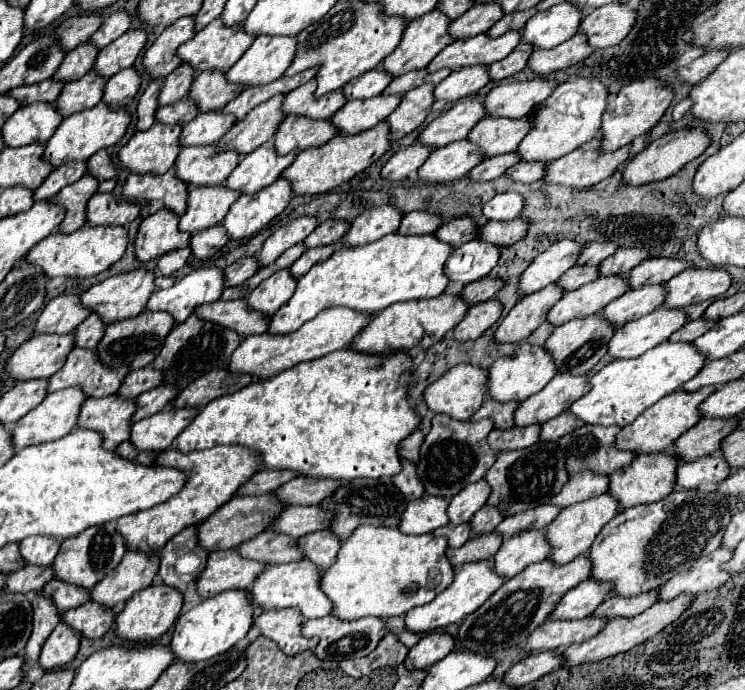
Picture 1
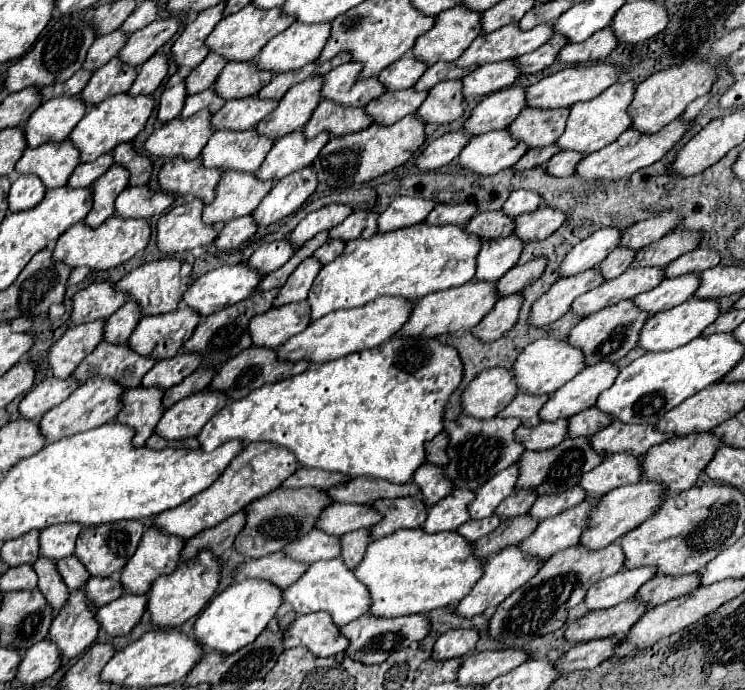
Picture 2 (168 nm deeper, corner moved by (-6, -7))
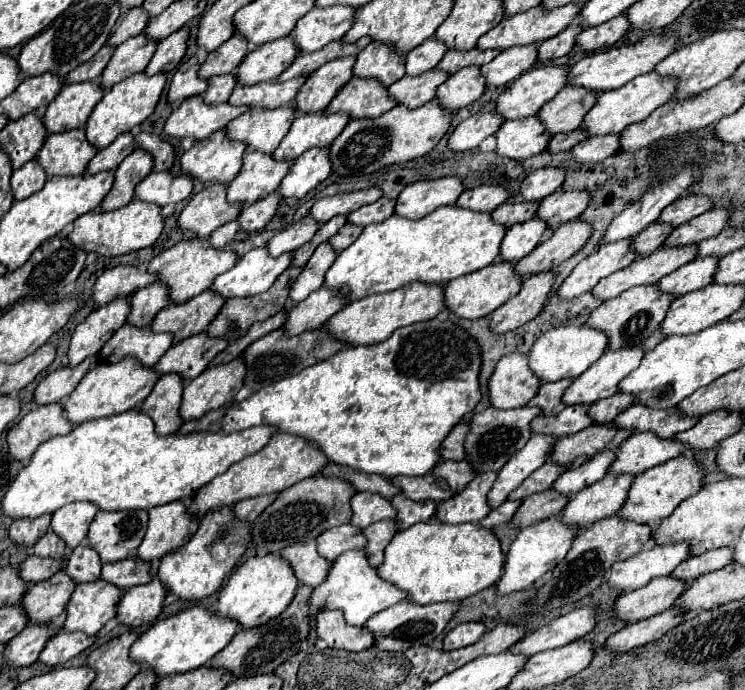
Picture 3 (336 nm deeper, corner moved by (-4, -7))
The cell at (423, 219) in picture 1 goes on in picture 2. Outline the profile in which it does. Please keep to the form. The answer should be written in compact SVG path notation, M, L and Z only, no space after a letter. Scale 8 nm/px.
M465 202L465 204L437 204L431 214L425 218L427 224L431 226L447 226L447 224L455 224L455 226L463 226L467 224L467 220L475 214L475 204Z

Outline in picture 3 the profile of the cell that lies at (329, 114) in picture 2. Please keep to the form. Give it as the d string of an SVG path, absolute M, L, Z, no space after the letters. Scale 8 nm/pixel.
M351 78L327 106L329 112L347 112L351 118L377 118L397 106L383 84L377 80Z

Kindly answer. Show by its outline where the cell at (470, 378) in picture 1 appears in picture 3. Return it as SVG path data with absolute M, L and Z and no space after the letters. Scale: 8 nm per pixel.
M527 354L503 356L489 380L489 396L495 408L519 408L539 392L541 380L531 372Z

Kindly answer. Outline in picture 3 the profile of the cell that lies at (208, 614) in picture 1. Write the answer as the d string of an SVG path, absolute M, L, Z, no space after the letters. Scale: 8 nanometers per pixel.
M263 554L263 556L251 556L247 558L239 568L233 570L229 576L225 588L219 594L219 604L215 612L219 616L229 616L239 620L241 628L255 628L263 626L271 618L277 618L287 604L293 600L295 590L297 590L297 576L291 568L291 564L279 556L279 554Z

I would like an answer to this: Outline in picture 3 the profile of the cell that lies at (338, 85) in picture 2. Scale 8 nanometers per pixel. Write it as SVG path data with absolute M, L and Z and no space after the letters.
M371 42L357 54L353 72L359 78L377 78L381 84L391 86L405 76L405 54L397 52L397 48L389 44Z

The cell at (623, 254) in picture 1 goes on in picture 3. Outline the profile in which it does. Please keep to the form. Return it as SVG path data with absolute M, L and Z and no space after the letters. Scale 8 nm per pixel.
M711 208L709 212L681 224L675 232L665 240L663 246L687 246L699 244L711 236L717 236L725 224L729 222L729 210L725 208Z

